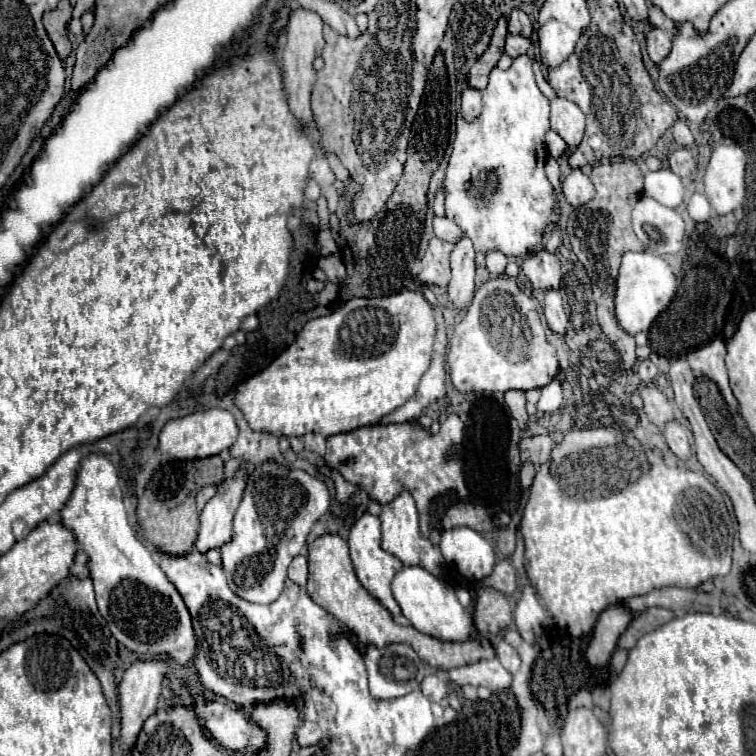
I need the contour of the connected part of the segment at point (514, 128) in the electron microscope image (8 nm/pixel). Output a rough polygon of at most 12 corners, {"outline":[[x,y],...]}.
{"outline":[[529,55],[457,119],[445,217],[525,257],[559,221]]}

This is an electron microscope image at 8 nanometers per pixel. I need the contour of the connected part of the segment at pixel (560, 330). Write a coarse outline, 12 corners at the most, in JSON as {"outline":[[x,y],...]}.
{"outline":[[545,291],[543,315],[549,329],[563,337],[569,317],[559,291]]}

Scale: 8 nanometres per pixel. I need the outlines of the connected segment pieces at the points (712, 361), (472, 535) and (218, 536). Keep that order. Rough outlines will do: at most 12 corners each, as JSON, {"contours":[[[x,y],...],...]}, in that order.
{"contours":[[[721,339],[687,355],[693,371],[717,383],[727,405],[737,411],[725,369]],[[469,527],[443,531],[445,561],[471,581],[493,573],[493,547]],[[245,471],[223,481],[203,507],[195,549],[207,553],[231,539]]]}

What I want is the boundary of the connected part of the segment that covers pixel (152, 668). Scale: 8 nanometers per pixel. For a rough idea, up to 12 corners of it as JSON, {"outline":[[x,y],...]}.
{"outline":[[135,661],[119,683],[123,751],[155,713],[169,665]]}

